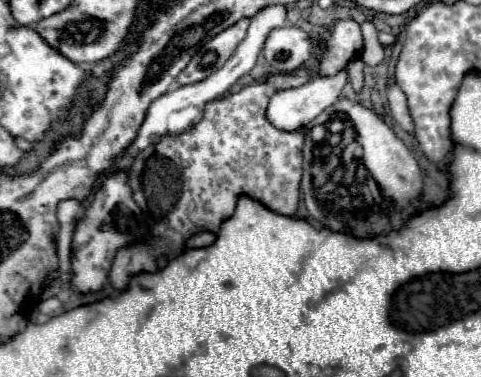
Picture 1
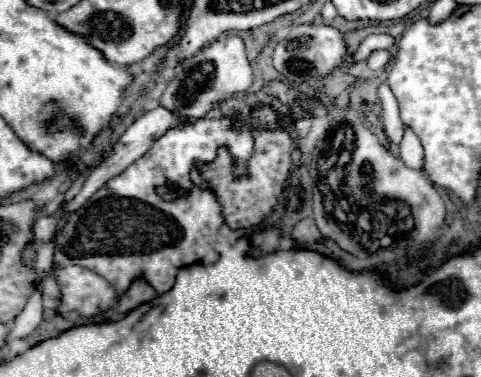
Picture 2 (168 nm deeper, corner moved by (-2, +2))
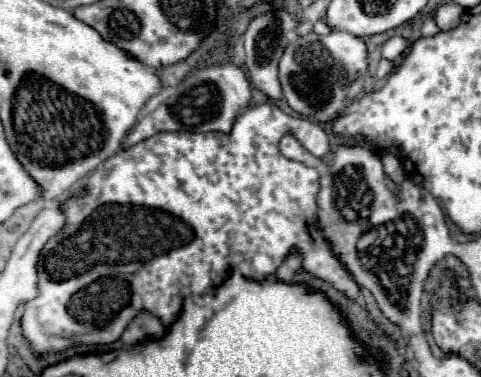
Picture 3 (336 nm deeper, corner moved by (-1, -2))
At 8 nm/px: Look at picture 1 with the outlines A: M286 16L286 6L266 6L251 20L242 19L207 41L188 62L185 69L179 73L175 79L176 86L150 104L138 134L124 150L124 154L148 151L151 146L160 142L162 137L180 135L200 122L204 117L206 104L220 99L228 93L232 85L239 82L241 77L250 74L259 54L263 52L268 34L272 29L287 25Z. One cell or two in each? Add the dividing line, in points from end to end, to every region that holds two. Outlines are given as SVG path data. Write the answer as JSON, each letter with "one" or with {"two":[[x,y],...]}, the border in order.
{"A":{"two":[[250,20],[246,34],[234,49],[233,55],[218,70],[203,80],[176,86]]}}

